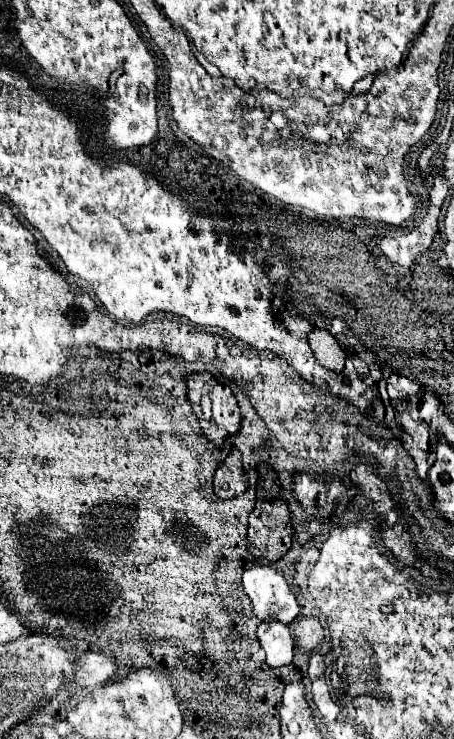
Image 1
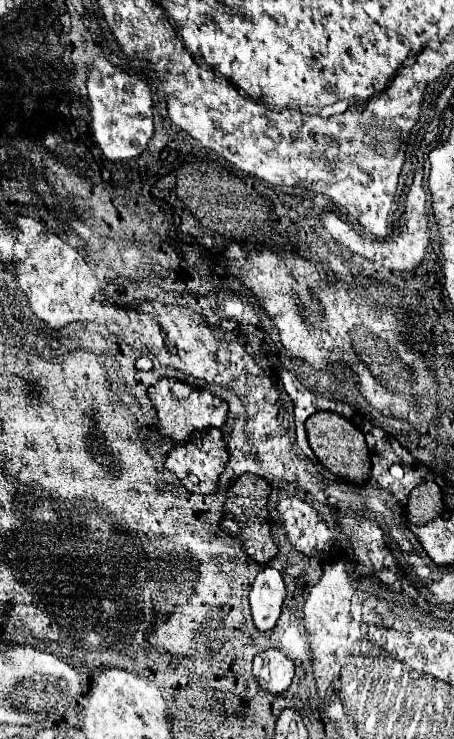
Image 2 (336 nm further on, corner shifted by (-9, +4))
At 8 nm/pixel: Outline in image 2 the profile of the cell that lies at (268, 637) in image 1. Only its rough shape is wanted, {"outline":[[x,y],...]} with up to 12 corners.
{"outline":[[279,649],[253,659],[259,685],[275,695],[293,679],[293,661]]}

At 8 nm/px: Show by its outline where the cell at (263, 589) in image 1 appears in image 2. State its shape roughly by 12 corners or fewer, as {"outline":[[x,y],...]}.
{"outline":[[273,567],[261,569],[249,593],[253,623],[275,627],[285,583]]}

